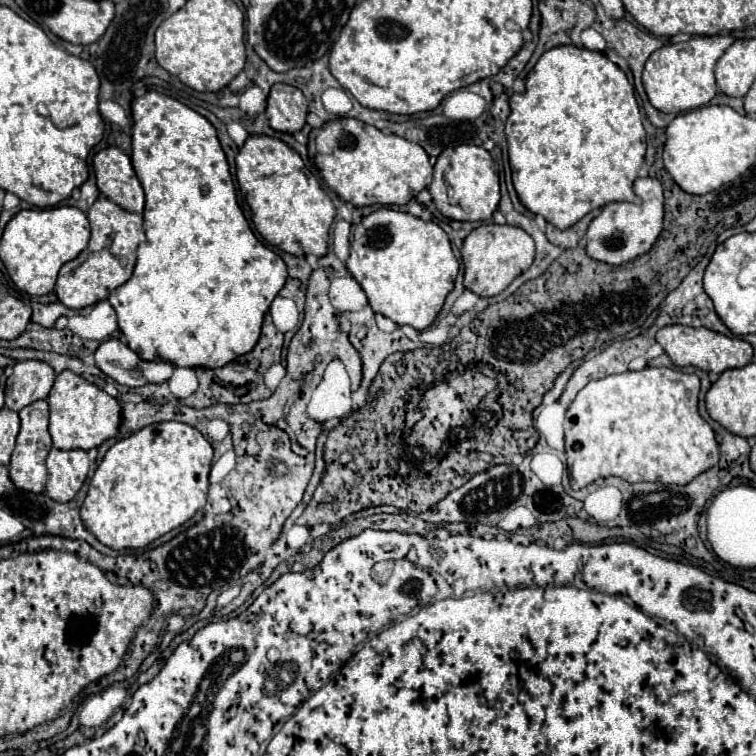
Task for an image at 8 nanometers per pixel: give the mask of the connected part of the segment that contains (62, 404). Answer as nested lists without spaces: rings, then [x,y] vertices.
[[[63,370],[61,374],[57,374],[55,384],[47,396],[47,404],[51,412],[49,432],[53,438],[53,446],[59,450],[97,448],[105,440],[113,438],[121,424],[121,404],[117,402],[117,398],[109,396],[107,392],[71,370]]]

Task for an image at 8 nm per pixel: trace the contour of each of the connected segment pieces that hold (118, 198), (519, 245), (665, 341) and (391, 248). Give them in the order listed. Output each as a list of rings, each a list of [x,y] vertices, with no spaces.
[[[117,146],[99,150],[93,156],[97,188],[103,196],[119,204],[123,210],[143,214],[145,194],[133,172],[131,160]]]
[[[481,224],[463,240],[463,284],[467,290],[477,296],[497,296],[501,294],[521,272],[525,272],[535,258],[533,238],[517,226],[499,226],[499,224]]]
[[[673,324],[673,326],[661,328],[655,334],[655,340],[663,346],[665,354],[671,358],[671,362],[675,366],[695,366],[705,372],[721,374],[729,368],[741,368],[741,366],[749,364],[749,360],[753,358],[753,348],[749,342],[745,342],[741,338],[727,338],[725,334],[713,332],[707,328],[691,328],[691,326]]]
[[[379,208],[351,228],[351,256],[347,260],[347,270],[361,284],[361,288],[365,288],[373,312],[391,318],[397,326],[407,324],[417,330],[429,328],[429,324],[437,318],[445,296],[453,290],[459,269],[460,263],[451,250],[447,234],[435,222],[425,222],[407,212]]]

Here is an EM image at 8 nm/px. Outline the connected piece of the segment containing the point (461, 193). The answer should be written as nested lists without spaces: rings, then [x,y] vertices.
[[[473,144],[445,148],[435,162],[429,192],[437,210],[451,220],[489,220],[499,204],[499,174],[491,154]]]

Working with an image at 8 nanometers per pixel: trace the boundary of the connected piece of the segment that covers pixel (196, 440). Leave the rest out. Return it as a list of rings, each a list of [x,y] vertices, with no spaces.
[[[181,422],[145,426],[115,442],[99,462],[81,506],[83,524],[113,550],[145,548],[205,506],[211,460],[211,442],[193,426]]]

